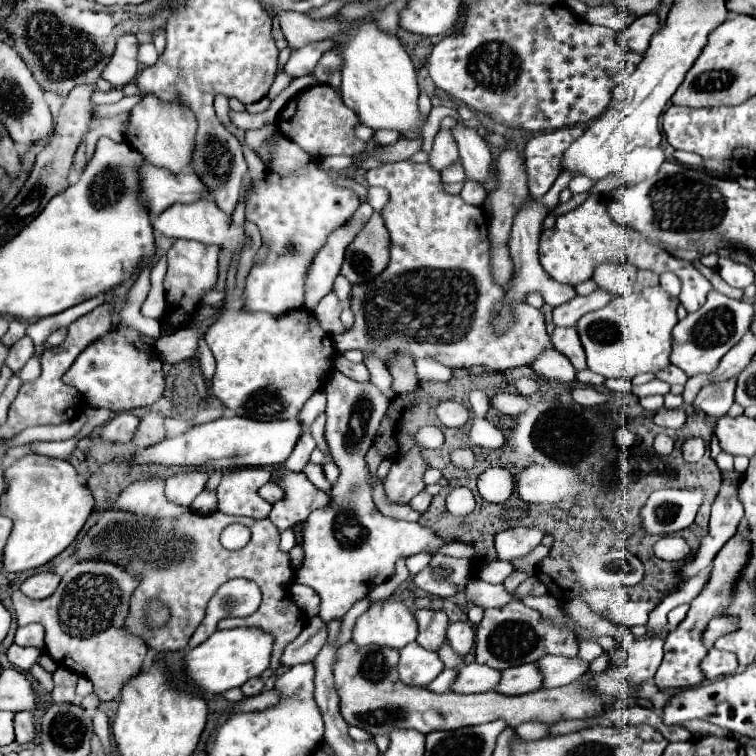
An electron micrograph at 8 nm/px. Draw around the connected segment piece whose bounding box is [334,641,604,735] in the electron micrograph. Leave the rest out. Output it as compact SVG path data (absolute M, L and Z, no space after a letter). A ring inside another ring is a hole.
M348 641L338 651L338 663L334 665L334 681L340 697L340 711L348 725L356 725L372 735L390 733L392 729L416 729L420 733L432 733L438 729L460 729L468 725L482 725L488 721L502 719L510 727L518 727L526 721L536 723L558 723L560 719L590 719L596 713L602 713L604 701L594 695L586 683L594 673L586 673L580 681L570 683L558 689L538 689L520 697L506 697L498 693L476 693L476 695L458 695L458 693L430 693L424 687L406 687L398 679L398 651L392 647L368 645L360 647Z

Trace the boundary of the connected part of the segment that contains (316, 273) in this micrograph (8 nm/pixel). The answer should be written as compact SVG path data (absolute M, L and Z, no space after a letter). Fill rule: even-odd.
M362 203L356 209L356 213L350 217L350 223L334 229L328 235L326 245L310 261L310 267L306 273L306 283L304 283L306 291L304 291L302 309L314 311L314 307L320 303L320 299L332 291L334 277L340 273L340 267L342 267L346 245L350 243L350 239L354 239L354 233L360 231L362 223L366 223L366 219L370 219L372 213L374 213L374 209L368 203Z

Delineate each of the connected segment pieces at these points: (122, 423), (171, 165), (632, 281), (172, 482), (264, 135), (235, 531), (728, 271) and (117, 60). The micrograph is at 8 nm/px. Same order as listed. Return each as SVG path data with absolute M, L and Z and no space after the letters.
M122 411L102 427L102 439L126 443L134 437L134 431L136 431L138 423L140 423L138 415L134 415L130 411Z
M150 95L132 109L128 143L136 151L140 151L150 165L168 169L170 173L186 171L192 163L194 141L196 141L196 119L188 107L176 103L162 103L158 97Z
M602 263L602 267L596 267L594 281L598 287L612 295L628 297L634 293L636 285L636 273L638 269L634 265L618 265L618 263Z
M182 471L166 479L166 497L182 507L190 507L196 495L206 487L208 481L206 471Z
M268 124L257 130L250 130L245 133L245 145L247 145L252 151L257 153L257 150L263 144L263 142L274 132L275 125Z
M228 525L222 535L220 535L220 543L226 549L240 549L250 541L250 529L244 525Z
M720 259L718 273L728 285L738 287L738 289L744 289L754 283L754 273L750 271L750 267L742 265L742 263L734 263L732 259Z
M122 35L118 39L116 51L114 51L108 67L102 73L102 79L110 81L116 87L124 87L124 85L136 81L136 75L140 71L136 55L138 55L138 39L134 35Z

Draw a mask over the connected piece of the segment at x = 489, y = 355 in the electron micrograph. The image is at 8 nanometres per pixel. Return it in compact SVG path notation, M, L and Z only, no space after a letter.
M398 161L398 163L386 163L382 167L376 167L376 169L368 169L366 171L366 181L368 185L376 185L376 187L384 187L388 193L390 193L390 199L388 203L384 205L384 209L380 211L382 219L384 219L384 225L390 233L390 263L388 267L376 275L372 279L372 285L370 281L366 281L364 285L358 283L358 285L352 285L352 293L350 293L350 309L354 313L354 325L348 333L344 335L334 335L334 347L338 353L344 353L348 349L358 349L362 351L366 357L368 355L374 355L378 357L380 361L384 361L384 365L390 365L394 361L394 355L410 355L412 359L422 359L422 357L432 357L436 361L440 361L442 365L450 367L450 369L464 369L464 367L474 367L474 365L482 365L486 367L486 371L506 371L506 369L512 369L512 367L520 367L520 365L532 365L536 361L536 357L550 349L552 343L550 343L550 337L546 333L546 325L544 325L544 315L541 311L530 306L527 303L520 303L520 305L514 305L514 313L516 313L516 323L504 333L504 335L496 335L492 331L492 319L490 319L490 311L494 307L494 303L498 303L504 295L502 287L496 285L494 277L492 277L492 267L490 267L490 243L488 243L488 219L484 215L484 209L482 207L476 207L476 205L468 205L462 201L460 195L450 195L444 191L442 187L442 179L440 179L440 173L434 171L432 167L428 167L428 163L410 163L410 161Z

